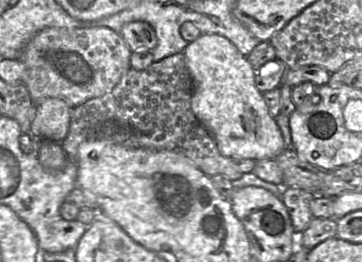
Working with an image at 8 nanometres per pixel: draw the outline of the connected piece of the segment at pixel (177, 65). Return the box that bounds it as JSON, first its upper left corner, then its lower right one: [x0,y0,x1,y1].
[62,52,242,179]

